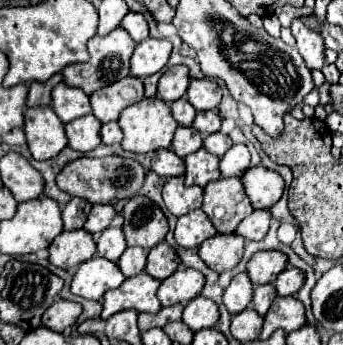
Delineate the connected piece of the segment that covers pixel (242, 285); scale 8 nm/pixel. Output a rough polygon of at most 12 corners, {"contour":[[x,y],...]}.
{"contour":[[237,273],[223,293],[223,303],[237,315],[251,303],[253,283]]}

